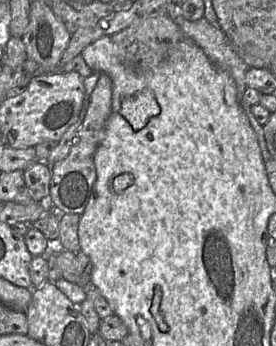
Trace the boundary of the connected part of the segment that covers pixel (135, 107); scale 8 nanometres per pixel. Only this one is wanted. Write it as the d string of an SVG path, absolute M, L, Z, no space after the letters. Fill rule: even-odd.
M145 87L122 100L120 113L135 130L140 130L146 126L150 118L159 115L160 106L152 89Z

